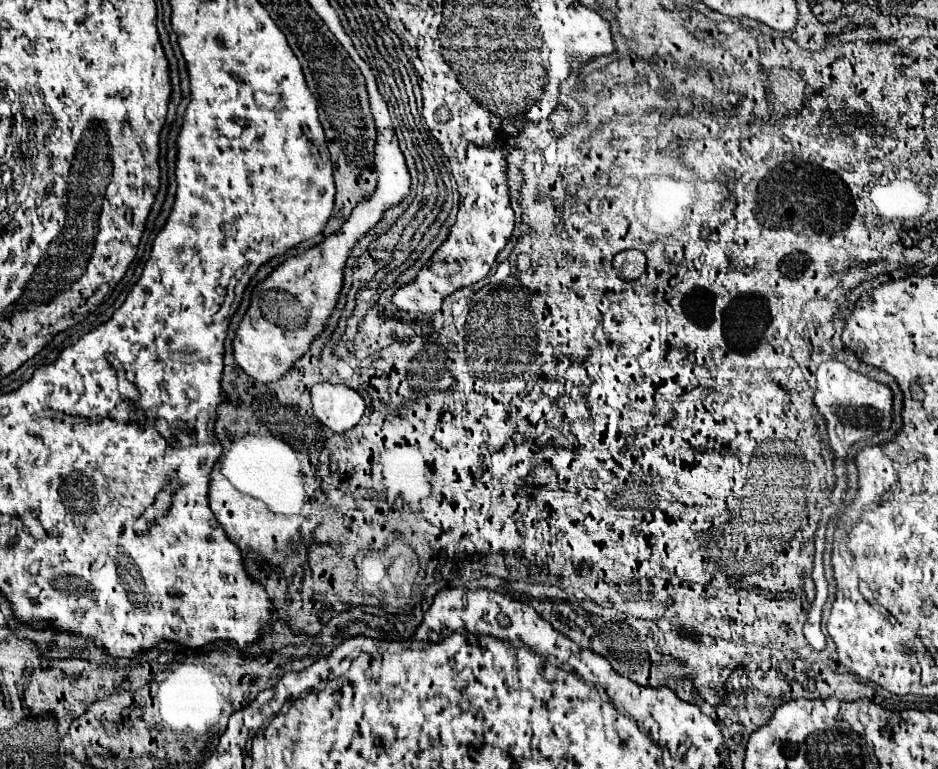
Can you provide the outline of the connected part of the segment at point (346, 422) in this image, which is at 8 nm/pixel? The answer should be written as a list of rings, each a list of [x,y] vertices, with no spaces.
[[[315,384],[311,398],[315,416],[333,432],[351,430],[365,412],[363,396],[345,384]]]

